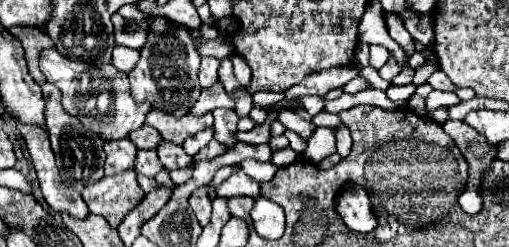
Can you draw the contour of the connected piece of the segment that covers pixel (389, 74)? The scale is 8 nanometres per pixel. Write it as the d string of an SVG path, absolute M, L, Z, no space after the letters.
M391 56L391 58L389 58L389 62L379 70L379 76L381 76L383 80L389 80L389 82L391 82L399 72L401 72L401 66L399 66L399 64L395 62L395 58Z

